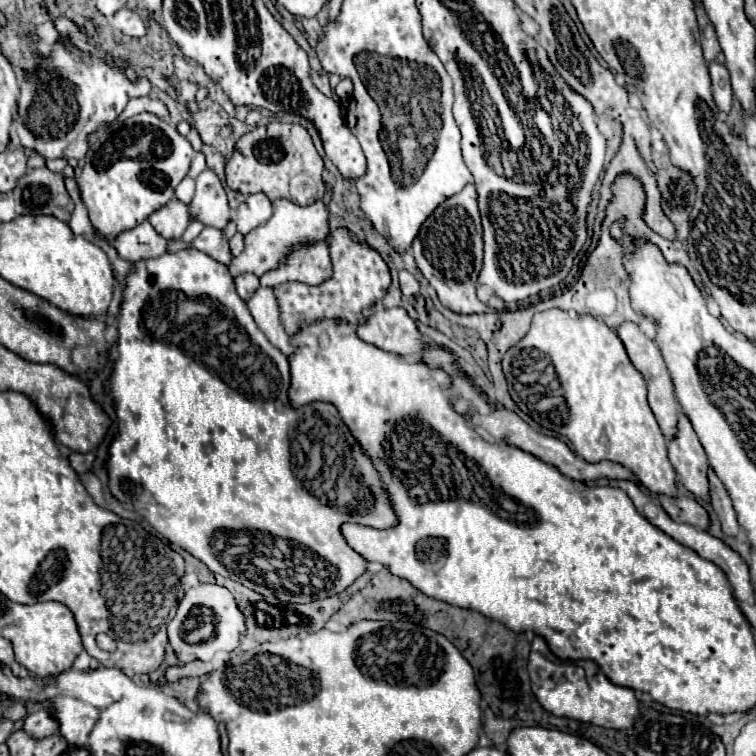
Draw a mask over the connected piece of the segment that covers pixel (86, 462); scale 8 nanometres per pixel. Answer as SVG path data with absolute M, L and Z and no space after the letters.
M68 452L68 460L70 460L70 466L76 470L76 472L88 472L90 470L90 464L94 460L92 454L80 454L80 452Z

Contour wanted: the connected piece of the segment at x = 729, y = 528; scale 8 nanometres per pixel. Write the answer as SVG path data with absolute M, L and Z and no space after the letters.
M710 470L708 472L708 480L710 480L710 498L712 498L712 508L722 524L722 532L726 536L738 536L740 534L740 526L736 522L736 512L732 508L732 500L724 488L724 484L720 482L720 478Z

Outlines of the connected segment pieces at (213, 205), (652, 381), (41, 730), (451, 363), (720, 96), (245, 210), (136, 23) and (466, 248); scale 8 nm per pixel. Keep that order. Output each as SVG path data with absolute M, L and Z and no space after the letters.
M204 170L195 183L195 195L189 205L190 213L204 226L222 230L230 220L230 206L222 182L212 170Z
M624 322L620 328L618 328L618 336L620 340L624 342L626 346L626 352L632 360L632 364L636 366L636 370L644 376L646 384L648 384L648 404L658 420L658 426L664 434L666 440L674 438L676 436L676 424L678 424L678 416L680 416L680 408L678 408L678 402L676 402L676 396L674 396L674 384L672 384L672 378L668 374L668 368L664 364L664 358L656 346L654 340L650 340L634 322Z
M44 706L38 712L32 712L26 716L24 720L24 728L22 728L28 736L40 740L40 738L48 738L54 732L58 732L58 722L52 718L50 710Z
M426 348L424 350L424 356L422 356L424 362L436 366L436 368L442 368L446 372L450 372L454 378L458 378L458 368L456 368L456 356L452 352L444 352L442 348Z
M716 60L708 64L710 68L710 78L712 78L712 92L714 92L714 102L720 108L720 112L730 112L732 108L732 86L730 86L730 74L728 70L718 64Z
M250 194L234 212L234 220L240 234L248 234L256 226L264 224L272 216L272 202L264 194Z
M122 8L122 10L118 10L114 14L112 26L116 30L120 30L122 34L132 36L132 38L142 38L146 34L146 24L138 16L138 12L136 10L128 10L128 8Z
M472 184L444 200L432 212L432 216L422 224L420 234L412 244L412 252L420 272L428 278L446 308L456 314L488 312L488 306L476 298L476 278L482 270L482 224Z

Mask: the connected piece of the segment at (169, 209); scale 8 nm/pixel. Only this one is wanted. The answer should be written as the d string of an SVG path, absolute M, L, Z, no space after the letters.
M172 198L164 208L160 208L158 212L154 212L150 216L150 224L164 238L168 238L168 240L170 238L178 238L178 236L182 236L182 232L190 224L188 208L180 200Z

